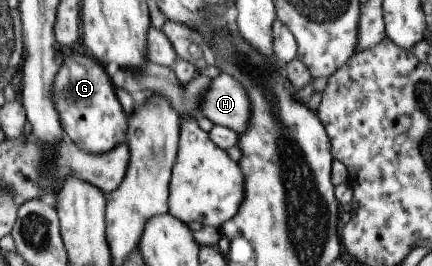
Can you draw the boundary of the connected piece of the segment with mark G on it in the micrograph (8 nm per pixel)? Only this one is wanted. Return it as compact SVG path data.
M70 54L60 58L60 65L52 82L53 100L64 135L81 150L101 154L125 142L127 116L121 109L112 82L101 64L85 54Z

